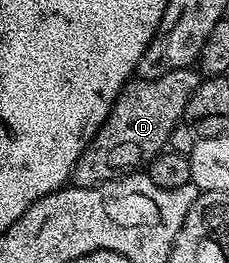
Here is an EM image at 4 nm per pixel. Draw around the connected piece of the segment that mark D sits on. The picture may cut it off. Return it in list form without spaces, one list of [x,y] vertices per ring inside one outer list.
[[[193,67],[167,71],[167,75],[159,79],[130,79],[121,88],[107,119],[89,140],[83,155],[79,155],[73,168],[72,184],[76,188],[86,189],[144,170],[168,146],[171,131],[182,124],[187,99],[195,95],[195,87],[199,87],[202,80],[202,74]]]

